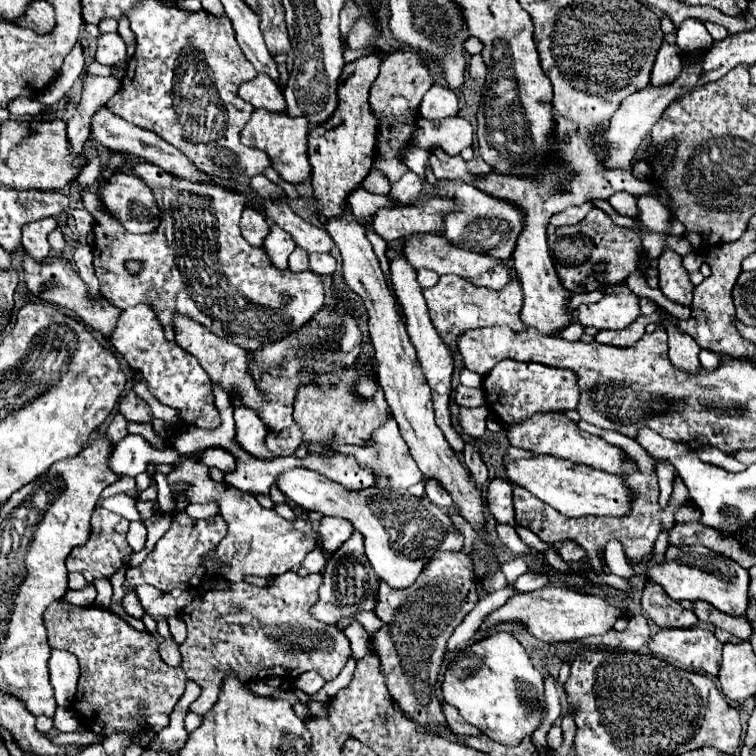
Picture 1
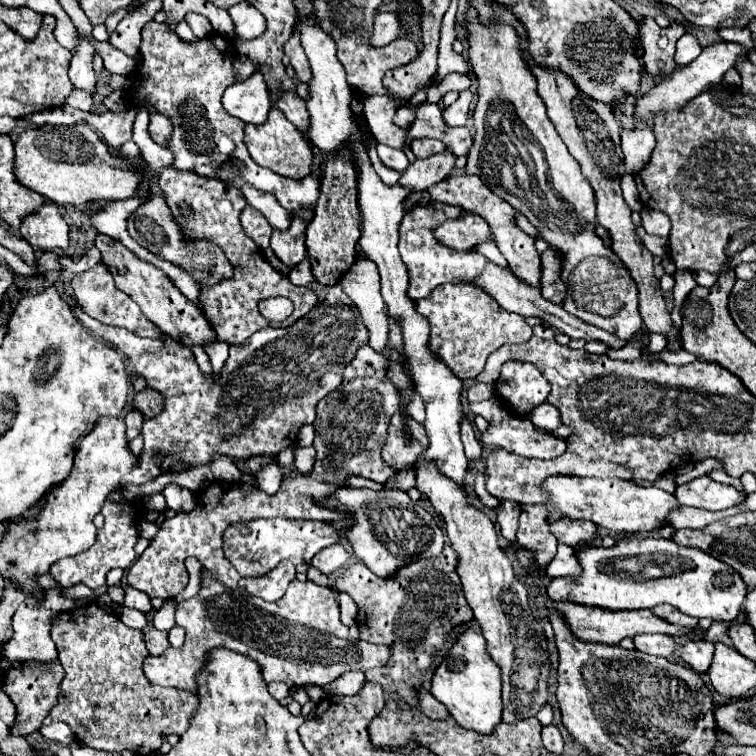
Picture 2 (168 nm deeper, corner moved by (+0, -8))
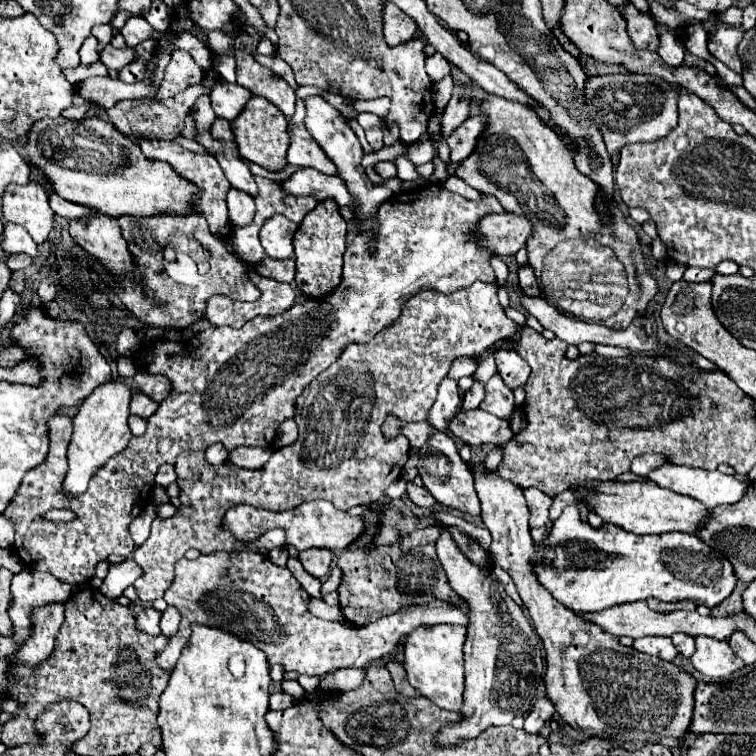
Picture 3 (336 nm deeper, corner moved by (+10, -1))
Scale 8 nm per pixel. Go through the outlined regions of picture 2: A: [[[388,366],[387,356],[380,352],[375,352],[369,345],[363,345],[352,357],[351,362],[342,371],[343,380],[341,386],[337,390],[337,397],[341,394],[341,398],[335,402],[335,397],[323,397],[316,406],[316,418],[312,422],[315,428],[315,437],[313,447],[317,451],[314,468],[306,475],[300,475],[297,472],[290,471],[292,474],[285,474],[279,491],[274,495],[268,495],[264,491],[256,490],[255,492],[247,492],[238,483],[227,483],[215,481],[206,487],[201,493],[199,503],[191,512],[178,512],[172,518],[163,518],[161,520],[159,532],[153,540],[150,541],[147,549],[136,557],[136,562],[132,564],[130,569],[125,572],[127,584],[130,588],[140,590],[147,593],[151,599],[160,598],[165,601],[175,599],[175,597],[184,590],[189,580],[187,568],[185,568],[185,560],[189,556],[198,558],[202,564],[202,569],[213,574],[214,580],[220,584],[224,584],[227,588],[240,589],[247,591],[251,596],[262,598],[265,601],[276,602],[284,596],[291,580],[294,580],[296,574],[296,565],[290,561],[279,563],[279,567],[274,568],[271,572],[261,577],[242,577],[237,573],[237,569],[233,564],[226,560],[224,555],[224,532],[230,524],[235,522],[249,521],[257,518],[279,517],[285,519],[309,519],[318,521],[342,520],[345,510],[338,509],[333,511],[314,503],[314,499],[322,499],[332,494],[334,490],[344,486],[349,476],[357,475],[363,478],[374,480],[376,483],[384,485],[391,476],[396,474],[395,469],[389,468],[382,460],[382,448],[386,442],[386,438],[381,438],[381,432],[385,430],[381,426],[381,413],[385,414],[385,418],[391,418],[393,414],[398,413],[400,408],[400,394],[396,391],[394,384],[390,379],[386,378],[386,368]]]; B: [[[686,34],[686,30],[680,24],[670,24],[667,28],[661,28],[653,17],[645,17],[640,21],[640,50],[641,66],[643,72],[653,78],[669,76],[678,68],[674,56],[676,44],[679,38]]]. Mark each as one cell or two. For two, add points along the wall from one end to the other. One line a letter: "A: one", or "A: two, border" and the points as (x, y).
A: one
B: one

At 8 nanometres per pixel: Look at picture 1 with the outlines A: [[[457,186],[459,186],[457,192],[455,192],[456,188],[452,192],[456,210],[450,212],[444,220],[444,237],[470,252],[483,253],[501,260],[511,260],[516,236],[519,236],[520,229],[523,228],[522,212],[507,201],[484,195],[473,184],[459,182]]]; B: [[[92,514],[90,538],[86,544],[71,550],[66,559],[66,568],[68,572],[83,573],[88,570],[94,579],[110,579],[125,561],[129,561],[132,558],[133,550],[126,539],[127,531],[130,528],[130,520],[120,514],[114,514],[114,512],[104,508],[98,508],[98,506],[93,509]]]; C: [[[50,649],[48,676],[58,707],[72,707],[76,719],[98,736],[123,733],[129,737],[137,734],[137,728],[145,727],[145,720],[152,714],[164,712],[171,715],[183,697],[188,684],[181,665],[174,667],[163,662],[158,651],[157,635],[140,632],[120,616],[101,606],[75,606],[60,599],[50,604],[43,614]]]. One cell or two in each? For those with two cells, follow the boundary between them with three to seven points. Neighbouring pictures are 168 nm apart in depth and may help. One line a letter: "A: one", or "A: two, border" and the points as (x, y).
A: one
B: one
C: two, border (51, 648), (66, 649), (78, 661), (79, 674), (71, 705)

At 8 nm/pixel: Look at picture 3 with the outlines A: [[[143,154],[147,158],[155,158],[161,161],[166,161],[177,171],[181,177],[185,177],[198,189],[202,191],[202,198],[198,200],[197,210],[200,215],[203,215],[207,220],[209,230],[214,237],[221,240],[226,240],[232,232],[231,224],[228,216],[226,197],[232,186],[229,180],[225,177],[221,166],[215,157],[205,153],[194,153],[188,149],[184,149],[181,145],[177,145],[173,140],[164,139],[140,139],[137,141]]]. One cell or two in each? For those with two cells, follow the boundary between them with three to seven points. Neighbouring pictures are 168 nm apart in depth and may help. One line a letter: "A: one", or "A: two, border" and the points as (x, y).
A: one

